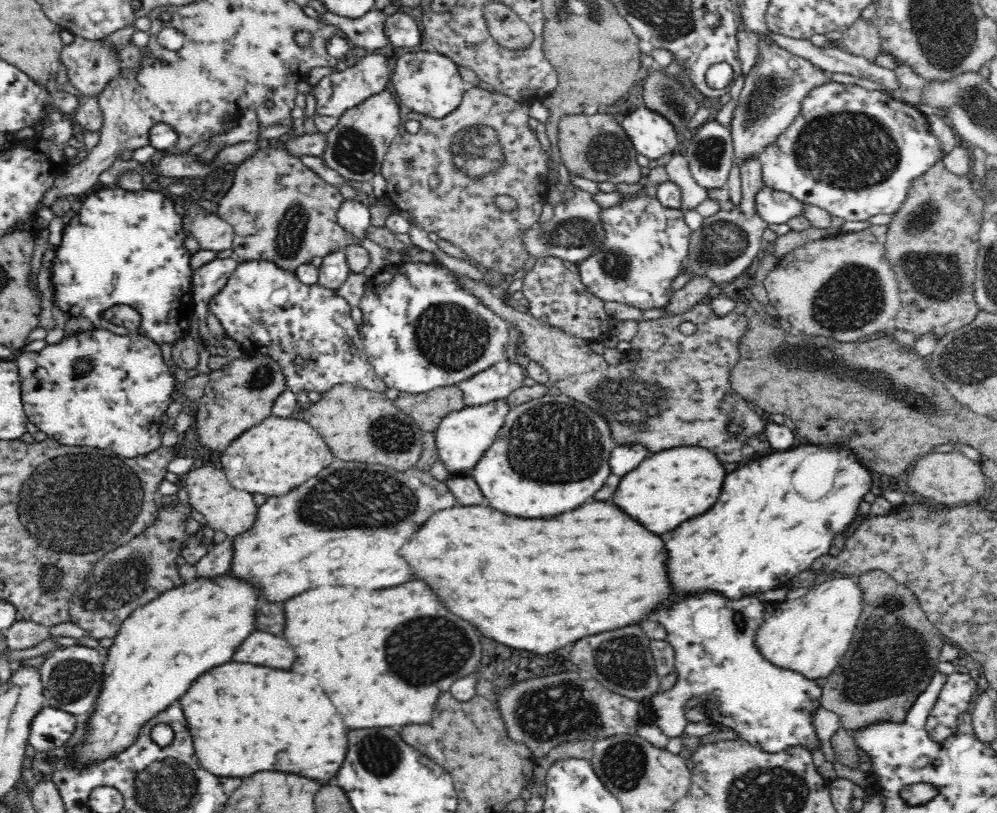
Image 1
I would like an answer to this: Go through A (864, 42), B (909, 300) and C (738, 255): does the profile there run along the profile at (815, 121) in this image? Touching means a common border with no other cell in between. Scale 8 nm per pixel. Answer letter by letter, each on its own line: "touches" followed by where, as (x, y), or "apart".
A: apart
B: touches (911, 183)
C: touches (761, 168)

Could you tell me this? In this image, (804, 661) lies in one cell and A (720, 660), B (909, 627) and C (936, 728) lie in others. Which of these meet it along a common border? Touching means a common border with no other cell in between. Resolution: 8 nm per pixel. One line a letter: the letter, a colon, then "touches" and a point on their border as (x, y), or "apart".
A: touches (769, 660)
B: touches (855, 627)
C: apart

